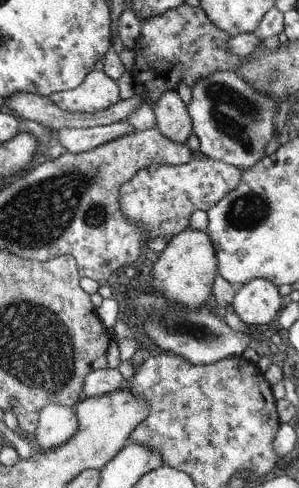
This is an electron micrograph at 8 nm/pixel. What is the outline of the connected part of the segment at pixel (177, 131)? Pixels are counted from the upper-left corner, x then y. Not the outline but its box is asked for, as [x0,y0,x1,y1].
[153,92,193,144]

